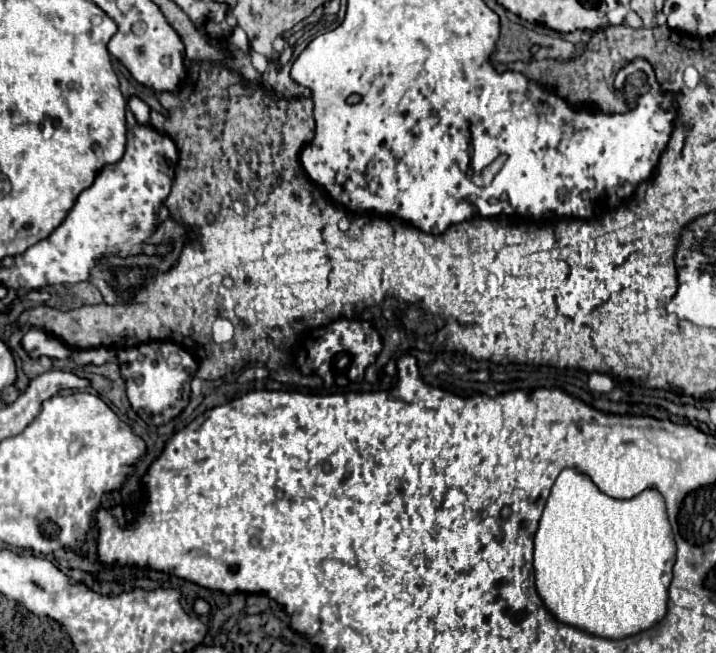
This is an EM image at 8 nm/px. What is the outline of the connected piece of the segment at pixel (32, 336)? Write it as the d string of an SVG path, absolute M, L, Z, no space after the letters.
M31 328L22 339L24 349L28 351L30 357L54 357L54 359L66 359L70 357L70 347L66 347L66 343L62 343L58 337L45 333L43 330Z

